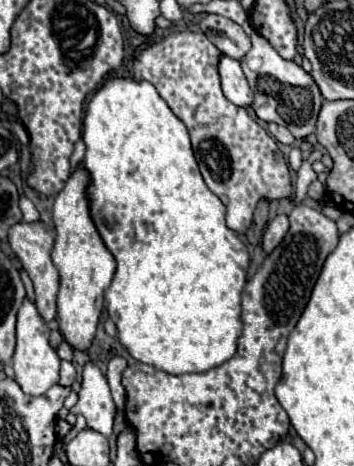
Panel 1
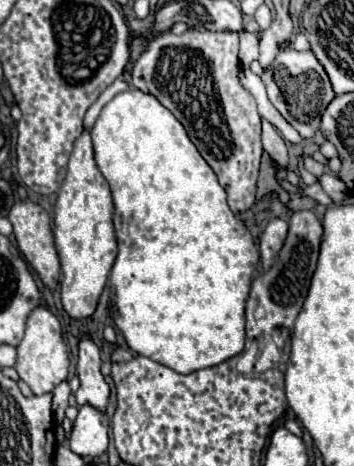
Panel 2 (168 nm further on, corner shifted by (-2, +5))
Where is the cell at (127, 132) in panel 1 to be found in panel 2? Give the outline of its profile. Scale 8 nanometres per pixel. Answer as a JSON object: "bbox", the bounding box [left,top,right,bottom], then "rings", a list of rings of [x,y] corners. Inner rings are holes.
{"bbox":[92,88,260,374],"rings":[[[130,88],[100,112],[92,142],[96,164],[114,200],[118,256],[110,272],[116,290],[116,326],[132,352],[152,358],[178,374],[216,366],[244,350],[245,302],[260,252],[246,224],[228,208],[226,192],[200,156],[184,126],[154,96]]]}

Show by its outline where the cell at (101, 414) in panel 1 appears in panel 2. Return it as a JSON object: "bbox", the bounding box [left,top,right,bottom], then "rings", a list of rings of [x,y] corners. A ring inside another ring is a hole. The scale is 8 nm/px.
{"bbox":[76,334,110,410],"rings":[[[82,334],[78,342],[78,378],[80,378],[80,388],[76,392],[78,404],[92,404],[100,410],[106,410],[110,388],[104,382],[104,376],[100,372],[102,360],[100,360],[100,350],[94,344],[94,340],[88,334]]]}

